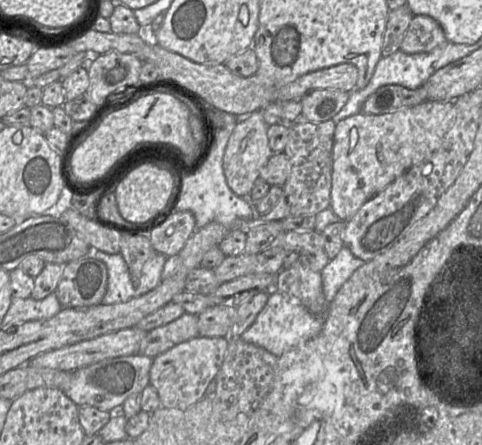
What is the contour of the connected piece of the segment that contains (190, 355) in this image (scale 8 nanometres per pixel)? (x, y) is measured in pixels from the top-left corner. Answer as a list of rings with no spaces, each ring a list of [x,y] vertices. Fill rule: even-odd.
[[[197,336],[154,357],[150,368],[150,384],[157,390],[161,406],[187,409],[204,398],[206,389],[222,366],[229,344],[228,337]]]

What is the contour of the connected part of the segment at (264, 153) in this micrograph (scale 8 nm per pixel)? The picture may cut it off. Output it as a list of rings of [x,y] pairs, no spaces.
[[[257,110],[252,112],[246,120],[238,122],[229,138],[223,157],[223,171],[228,186],[240,197],[249,198],[254,183],[260,177],[261,170],[274,154],[269,146],[268,127],[262,110]]]

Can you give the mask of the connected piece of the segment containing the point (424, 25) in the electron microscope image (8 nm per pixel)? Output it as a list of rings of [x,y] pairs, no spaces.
[[[415,15],[406,31],[400,51],[407,54],[430,52],[447,41],[441,25],[432,17]]]

